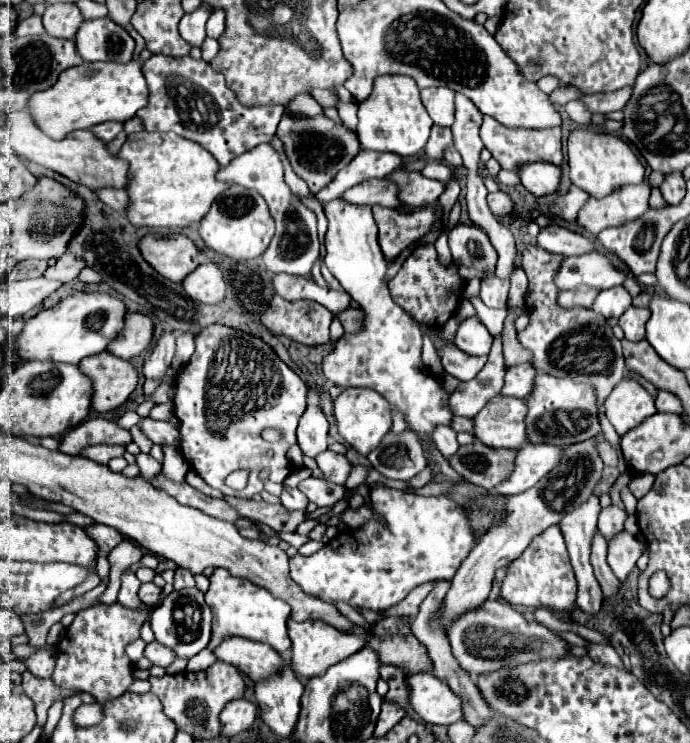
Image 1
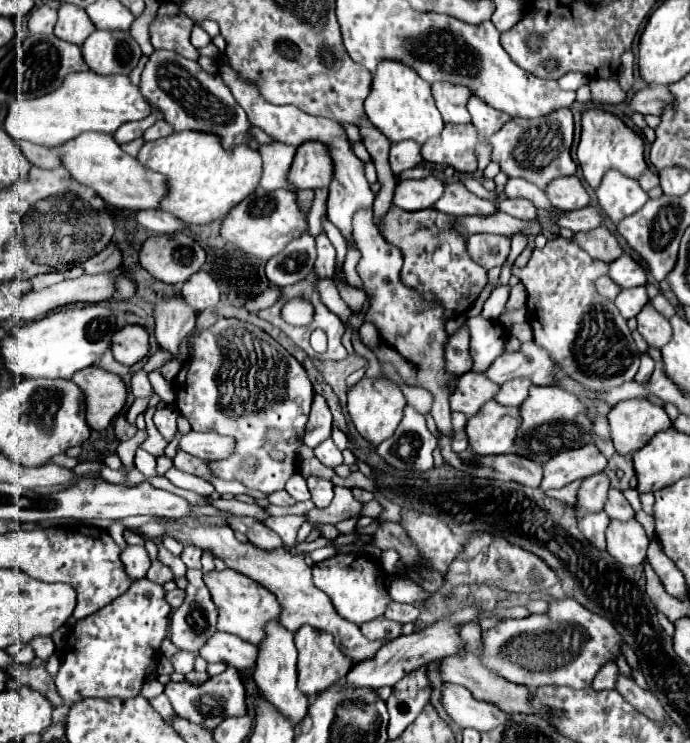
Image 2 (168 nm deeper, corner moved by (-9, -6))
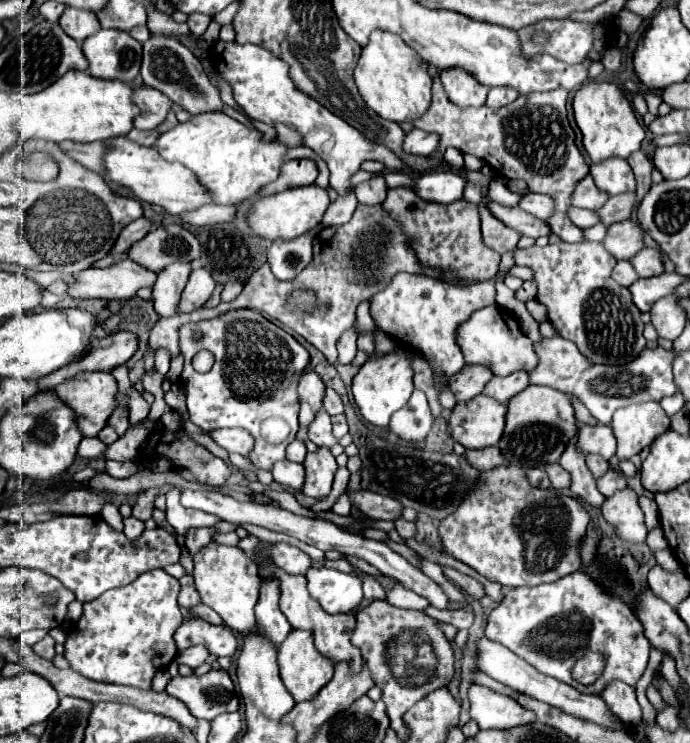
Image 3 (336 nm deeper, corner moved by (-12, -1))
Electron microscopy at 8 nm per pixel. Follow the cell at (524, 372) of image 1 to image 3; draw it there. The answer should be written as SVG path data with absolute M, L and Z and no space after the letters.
M524 371L512 373L508 377L492 377L492 381L488 381L488 385L484 387L484 395L492 397L500 403L508 403L510 397L514 397L516 393L526 389L528 383L530 383L530 377Z

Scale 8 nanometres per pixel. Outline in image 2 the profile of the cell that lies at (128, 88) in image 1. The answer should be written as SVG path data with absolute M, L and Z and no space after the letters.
M91 70L69 74L61 88L33 100L13 100L5 130L13 140L29 140L41 146L61 146L63 142L95 130L113 134L121 124L129 120L143 120L151 114L149 102L139 92L139 86L131 84L129 76L101 76Z

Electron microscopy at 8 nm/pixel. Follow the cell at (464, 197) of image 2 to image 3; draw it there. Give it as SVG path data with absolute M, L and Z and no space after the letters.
M492 203L490 209L492 209L492 213L494 213L504 225L508 225L508 227L520 231L522 235L528 235L528 237L538 239L540 235L550 235L550 233L552 233L552 231L550 231L550 225L548 225L546 221L532 217L530 213L526 213L526 211L520 209L520 207L510 209L510 207L502 207L502 205L498 205L498 203Z

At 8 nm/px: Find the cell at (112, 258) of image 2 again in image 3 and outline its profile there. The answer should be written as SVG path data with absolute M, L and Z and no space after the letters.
M140 217L140 219L132 221L130 225L126 225L126 227L122 229L122 233L120 233L120 237L118 237L112 253L124 253L124 251L128 251L128 247L130 247L132 243L140 241L150 229L152 229L152 221L148 221L146 217Z

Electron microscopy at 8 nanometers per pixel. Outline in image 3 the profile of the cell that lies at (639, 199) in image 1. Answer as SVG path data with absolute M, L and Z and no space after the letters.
M612 157L612 161L592 163L590 175L594 177L598 189L604 189L610 195L618 195L618 193L636 189L634 173L628 161L620 161L618 157Z

